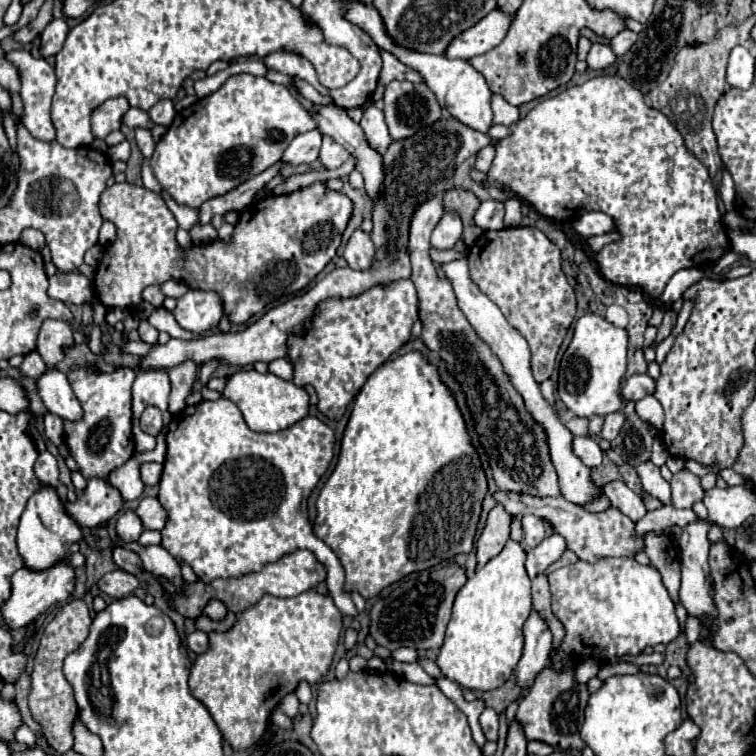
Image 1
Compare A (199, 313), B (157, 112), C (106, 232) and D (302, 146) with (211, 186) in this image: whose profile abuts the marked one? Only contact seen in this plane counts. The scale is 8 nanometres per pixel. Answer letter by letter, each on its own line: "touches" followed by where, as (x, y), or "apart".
A: apart
B: touches (172, 120)
C: apart
D: touches (293, 139)

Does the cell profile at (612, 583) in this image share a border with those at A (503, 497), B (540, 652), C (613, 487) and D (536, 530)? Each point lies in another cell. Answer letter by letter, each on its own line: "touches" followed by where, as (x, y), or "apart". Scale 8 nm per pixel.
A: touches (606, 556)
B: touches (548, 657)
C: apart
D: apart

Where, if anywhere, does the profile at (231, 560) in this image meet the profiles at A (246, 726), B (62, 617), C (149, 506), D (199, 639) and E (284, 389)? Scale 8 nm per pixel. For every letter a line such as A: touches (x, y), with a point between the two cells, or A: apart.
A: touches (335, 605)
B: apart
C: touches (165, 510)
D: apart
E: touches (256, 430)

